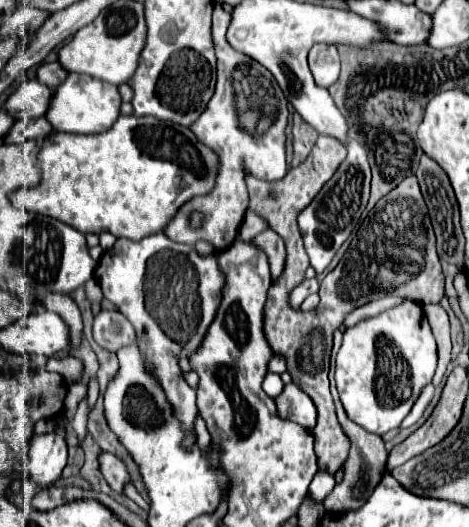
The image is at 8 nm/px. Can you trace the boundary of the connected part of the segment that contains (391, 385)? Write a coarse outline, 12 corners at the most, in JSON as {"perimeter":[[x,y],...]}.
{"perimeter":[[410,298],[344,330],[334,378],[348,418],[380,436],[436,372]]}

